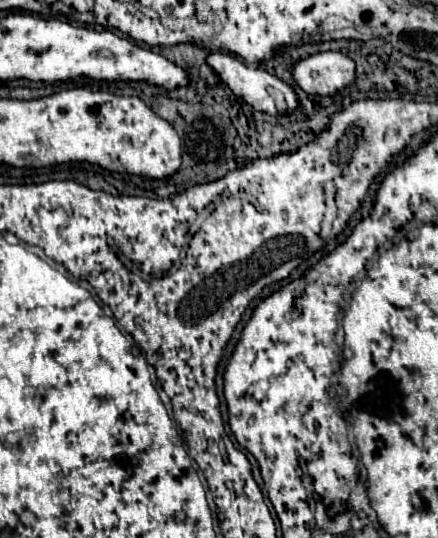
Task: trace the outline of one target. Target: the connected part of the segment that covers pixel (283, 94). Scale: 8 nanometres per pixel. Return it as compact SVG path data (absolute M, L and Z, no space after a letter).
M212 53L208 55L208 65L222 77L222 81L248 105L252 105L256 111L268 113L268 115L284 115L288 111L296 111L298 107L298 93L294 87L278 79L276 75L270 75L266 69L250 69L240 59L228 55L228 53Z

